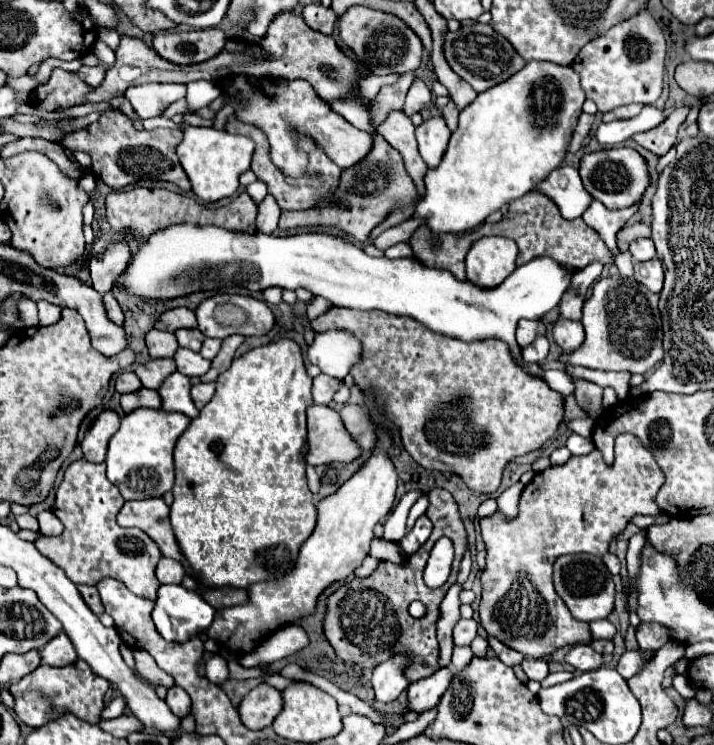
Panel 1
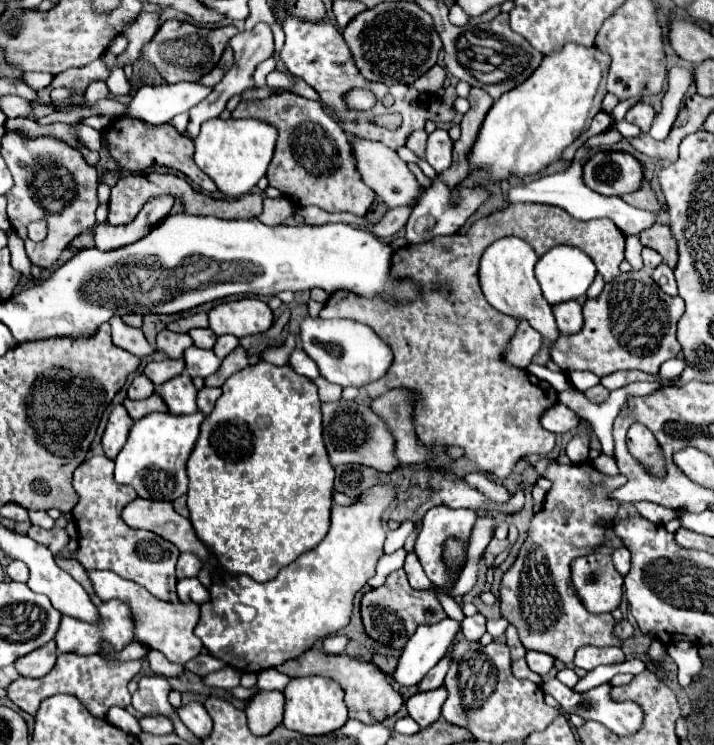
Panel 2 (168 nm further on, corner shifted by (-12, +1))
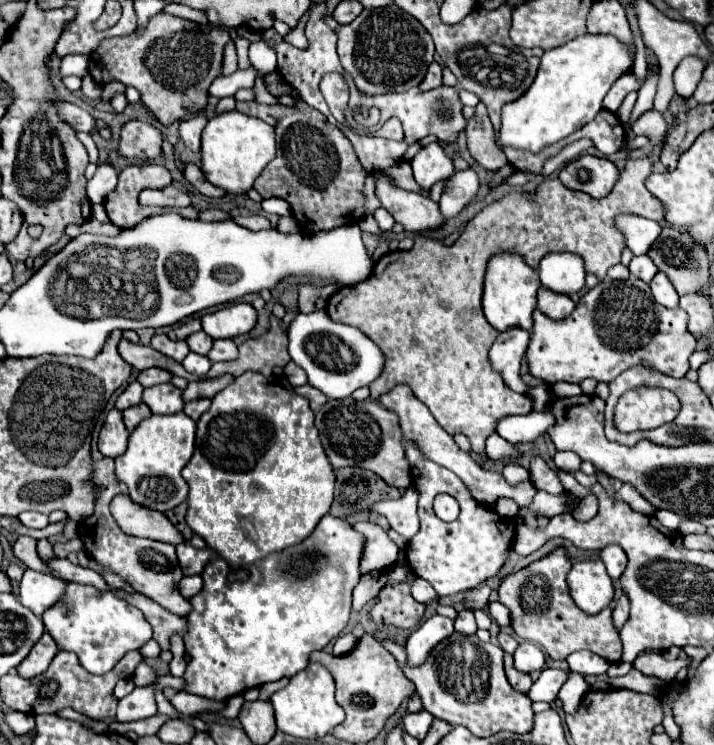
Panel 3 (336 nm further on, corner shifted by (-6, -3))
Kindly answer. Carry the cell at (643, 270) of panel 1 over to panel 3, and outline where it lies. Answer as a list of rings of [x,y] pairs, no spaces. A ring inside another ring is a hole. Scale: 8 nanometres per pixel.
[[[658,272],[654,276],[654,280],[650,282],[650,288],[652,288],[652,294],[654,294],[658,304],[662,304],[666,308],[676,308],[678,306],[678,298],[680,296],[676,294],[674,286],[670,284],[670,280],[662,272]]]

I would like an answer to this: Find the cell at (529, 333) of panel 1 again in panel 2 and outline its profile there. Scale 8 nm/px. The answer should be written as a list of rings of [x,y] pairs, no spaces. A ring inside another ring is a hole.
[[[522,320],[514,338],[508,342],[506,348],[506,362],[516,366],[516,368],[524,368],[528,366],[528,362],[532,360],[532,356],[540,350],[542,346],[542,336],[540,332],[536,332],[528,320]]]

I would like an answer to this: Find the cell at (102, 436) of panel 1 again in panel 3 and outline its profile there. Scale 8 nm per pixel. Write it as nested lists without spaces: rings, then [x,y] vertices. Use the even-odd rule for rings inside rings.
[[[114,408],[114,410],[110,410],[110,414],[108,414],[108,418],[100,430],[98,450],[102,452],[102,456],[118,458],[126,452],[128,436],[130,436],[130,432],[126,430],[126,426],[122,422],[122,412]]]

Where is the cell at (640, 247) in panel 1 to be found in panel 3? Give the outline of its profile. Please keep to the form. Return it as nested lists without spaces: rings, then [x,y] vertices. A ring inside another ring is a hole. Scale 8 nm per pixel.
[[[634,256],[628,268],[636,278],[640,278],[644,282],[650,282],[654,278],[654,274],[658,272],[658,268],[654,266],[654,262],[648,256]]]

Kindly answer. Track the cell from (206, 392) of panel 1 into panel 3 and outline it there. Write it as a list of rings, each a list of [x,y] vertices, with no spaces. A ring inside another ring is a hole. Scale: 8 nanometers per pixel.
[[[198,398],[194,402],[184,404],[184,414],[188,414],[192,420],[198,420],[208,408],[210,408],[210,400],[208,398]]]

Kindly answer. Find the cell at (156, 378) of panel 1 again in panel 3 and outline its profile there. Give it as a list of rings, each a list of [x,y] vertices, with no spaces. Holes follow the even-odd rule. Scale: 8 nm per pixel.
[[[148,368],[148,370],[142,370],[138,374],[138,382],[148,388],[148,386],[156,386],[156,384],[164,384],[164,382],[170,382],[172,374],[166,372],[166,370],[160,370],[160,368]]]

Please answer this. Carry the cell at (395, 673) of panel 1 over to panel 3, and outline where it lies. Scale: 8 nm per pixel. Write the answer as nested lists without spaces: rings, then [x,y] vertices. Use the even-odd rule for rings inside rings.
[[[434,614],[432,618],[428,618],[418,630],[410,634],[406,642],[410,664],[422,664],[422,660],[426,660],[426,656],[430,654],[430,648],[434,648],[438,640],[444,640],[452,632],[454,628],[452,628],[450,618],[440,616],[440,614]]]

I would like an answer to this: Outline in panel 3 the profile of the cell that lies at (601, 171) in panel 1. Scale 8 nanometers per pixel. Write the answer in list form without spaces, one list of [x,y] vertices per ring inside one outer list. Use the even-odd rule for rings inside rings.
[[[580,156],[560,170],[560,180],[570,190],[584,192],[592,198],[602,198],[614,188],[618,168],[606,158]]]

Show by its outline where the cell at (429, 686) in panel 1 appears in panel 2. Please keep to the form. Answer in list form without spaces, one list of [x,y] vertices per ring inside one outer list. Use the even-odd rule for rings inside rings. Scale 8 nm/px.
[[[440,686],[436,690],[416,692],[406,702],[408,714],[420,724],[420,728],[428,728],[430,724],[434,724],[440,718],[446,696],[448,696],[448,690],[444,686]]]

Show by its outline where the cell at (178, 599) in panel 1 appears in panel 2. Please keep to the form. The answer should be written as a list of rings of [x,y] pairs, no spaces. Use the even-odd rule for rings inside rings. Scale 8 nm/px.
[[[184,578],[178,582],[176,586],[176,592],[178,592],[178,598],[180,602],[194,602],[194,604],[204,604],[210,600],[210,592],[208,588],[204,588],[198,578]]]

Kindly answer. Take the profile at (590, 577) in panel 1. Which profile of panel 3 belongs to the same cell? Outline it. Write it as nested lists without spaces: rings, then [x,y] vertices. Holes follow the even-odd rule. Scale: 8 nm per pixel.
[[[602,560],[576,562],[568,574],[568,586],[576,606],[586,614],[598,614],[614,598],[614,586]]]

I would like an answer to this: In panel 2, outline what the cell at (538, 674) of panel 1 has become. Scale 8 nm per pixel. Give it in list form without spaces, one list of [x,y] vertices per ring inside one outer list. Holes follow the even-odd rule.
[[[532,650],[526,652],[526,662],[528,662],[530,670],[536,672],[536,674],[540,674],[540,676],[548,674],[552,670],[552,666],[554,666],[554,658],[552,656],[540,654],[540,652],[532,652]]]

